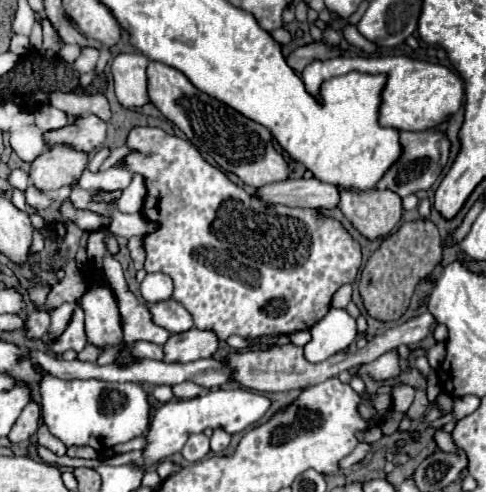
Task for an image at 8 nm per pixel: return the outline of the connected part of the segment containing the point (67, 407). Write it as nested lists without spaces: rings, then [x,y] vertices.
[[[44,375],[40,383],[42,421],[64,445],[86,445],[96,451],[110,451],[120,443],[140,437],[150,427],[148,393],[138,383],[98,383],[98,379],[62,381]]]

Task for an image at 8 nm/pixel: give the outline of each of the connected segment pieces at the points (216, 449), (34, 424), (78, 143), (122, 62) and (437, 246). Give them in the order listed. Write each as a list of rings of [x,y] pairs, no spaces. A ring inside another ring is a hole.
[[[214,429],[214,435],[210,437],[212,453],[222,453],[228,449],[228,445],[230,445],[230,433],[226,433],[222,429]]]
[[[30,401],[30,403],[24,407],[24,411],[20,413],[20,417],[18,417],[16,423],[14,423],[12,431],[8,433],[10,443],[24,443],[24,441],[28,441],[28,439],[36,433],[38,425],[40,425],[40,419],[40,405],[34,403],[34,401]]]
[[[96,115],[78,117],[64,129],[46,133],[46,141],[50,141],[52,145],[68,143],[74,149],[82,149],[88,153],[94,151],[104,141],[104,137],[106,137],[106,123]]]
[[[120,53],[114,57],[114,89],[120,105],[124,105],[126,109],[144,107],[146,103],[150,103],[146,67],[148,57],[140,53]]]
[[[430,221],[402,223],[396,233],[382,241],[380,249],[368,259],[362,271],[360,295],[368,315],[382,321],[400,319],[410,305],[414,287],[426,279],[426,275],[430,275],[438,263],[442,263],[442,239],[436,225]]]

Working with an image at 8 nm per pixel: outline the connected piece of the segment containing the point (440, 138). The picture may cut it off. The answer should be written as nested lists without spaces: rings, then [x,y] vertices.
[[[428,129],[428,131],[402,131],[400,133],[400,143],[404,147],[402,157],[388,169],[388,173],[378,181],[376,187],[382,189],[390,189],[394,191],[398,197],[406,197],[410,193],[416,193],[420,189],[430,189],[434,185],[434,181],[438,179],[442,167],[448,161],[448,151],[450,151],[450,143],[446,139],[446,135]]]

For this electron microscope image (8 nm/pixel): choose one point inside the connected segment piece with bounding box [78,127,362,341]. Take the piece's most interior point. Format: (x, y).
(241, 267)

